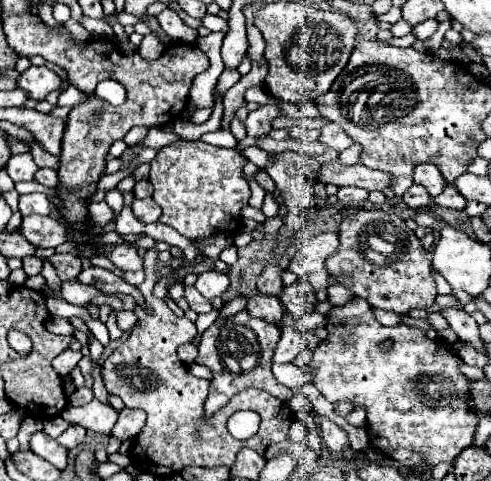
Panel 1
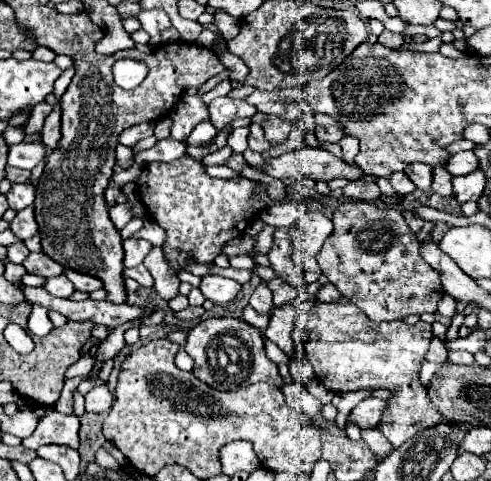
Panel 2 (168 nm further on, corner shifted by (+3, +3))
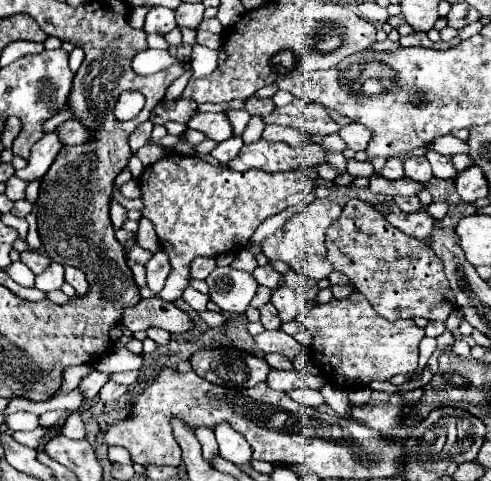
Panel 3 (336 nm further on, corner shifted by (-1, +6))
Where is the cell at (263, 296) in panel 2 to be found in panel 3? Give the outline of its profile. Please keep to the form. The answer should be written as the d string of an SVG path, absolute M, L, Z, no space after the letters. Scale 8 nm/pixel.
M268 301L266 305L262 305L258 311L260 311L260 323L262 323L266 329L278 329L278 327L280 327L278 313L276 313L276 309L272 307L270 301Z

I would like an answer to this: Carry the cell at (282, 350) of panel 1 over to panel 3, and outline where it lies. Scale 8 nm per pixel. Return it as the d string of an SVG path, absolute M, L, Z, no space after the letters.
M280 285L276 291L272 291L272 303L278 309L278 317L280 317L282 323L288 323L288 321L296 319L296 315L298 315L296 293L290 287Z

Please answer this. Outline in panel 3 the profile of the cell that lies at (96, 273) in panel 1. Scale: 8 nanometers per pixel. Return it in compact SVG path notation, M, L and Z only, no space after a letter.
M66 265L66 267L64 267L64 279L66 279L66 283L70 283L70 285L76 289L78 295L84 295L84 293L90 289L90 283L86 281L84 273L82 273L80 269L76 269L76 267Z

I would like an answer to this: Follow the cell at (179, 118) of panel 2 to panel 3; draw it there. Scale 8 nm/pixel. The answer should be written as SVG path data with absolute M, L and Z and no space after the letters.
M196 111L188 119L186 127L202 131L202 133L206 133L206 137L210 137L214 141L224 141L224 139L232 137L232 127L228 123L228 117L222 115L222 113L202 113L202 111Z

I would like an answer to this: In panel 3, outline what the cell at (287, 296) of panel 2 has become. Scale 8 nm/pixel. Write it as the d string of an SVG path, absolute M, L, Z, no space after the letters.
M268 263L268 265L264 265L264 267L256 267L256 271L254 271L254 277L256 277L256 281L260 283L260 285L264 285L264 287L268 287L268 289L278 289L278 285L280 285L280 273L278 271L274 271L274 267Z

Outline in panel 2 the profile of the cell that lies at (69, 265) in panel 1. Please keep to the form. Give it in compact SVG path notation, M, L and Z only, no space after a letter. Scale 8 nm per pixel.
M30 252L26 256L26 260L22 262L22 266L26 268L28 274L38 274L42 278L52 278L52 276L60 276L62 274L62 266L54 260L50 260L44 252Z

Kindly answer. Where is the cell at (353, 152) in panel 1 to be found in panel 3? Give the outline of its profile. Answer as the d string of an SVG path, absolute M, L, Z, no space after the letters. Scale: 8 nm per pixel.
M350 123L340 129L340 137L346 141L348 149L364 151L370 141L370 129L366 129L364 125L358 125L358 123Z

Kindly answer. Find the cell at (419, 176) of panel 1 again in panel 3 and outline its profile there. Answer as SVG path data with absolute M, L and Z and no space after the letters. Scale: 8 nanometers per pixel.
M406 157L404 159L404 173L408 179L414 179L418 183L428 183L434 175L430 169L430 163L426 161L426 157Z

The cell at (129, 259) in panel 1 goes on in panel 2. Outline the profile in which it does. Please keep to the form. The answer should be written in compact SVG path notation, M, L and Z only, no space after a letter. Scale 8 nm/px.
M128 238L124 240L124 266L126 268L132 268L132 266L138 266L142 264L142 260L148 256L152 244L146 242L146 240L136 240L136 238Z

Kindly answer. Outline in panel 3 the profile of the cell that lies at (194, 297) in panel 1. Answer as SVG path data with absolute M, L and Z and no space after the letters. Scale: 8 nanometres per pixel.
M188 287L188 289L184 291L182 299L184 299L192 309L206 309L206 303L210 301L208 295L204 295L204 293L200 293L200 291L192 289L192 287Z

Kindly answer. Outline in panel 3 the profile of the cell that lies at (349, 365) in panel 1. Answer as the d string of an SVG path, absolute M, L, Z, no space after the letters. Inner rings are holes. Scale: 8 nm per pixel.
M362 293L326 305L314 305L302 319L302 327L312 333L311 351L320 363L320 373L338 385L368 385L372 381L388 381L392 375L410 375L418 369L418 345L424 329L412 319L386 321L376 315ZM334 357L340 357L334 359ZM344 357L344 359L342 359Z

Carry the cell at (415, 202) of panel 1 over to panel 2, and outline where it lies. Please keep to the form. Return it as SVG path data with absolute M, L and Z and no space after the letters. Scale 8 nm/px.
M394 172L390 176L390 184L398 194L410 194L412 190L416 190L416 186L410 182L410 178L404 172Z

